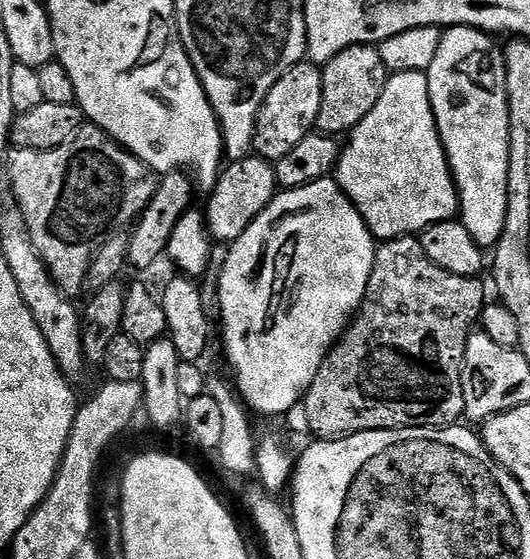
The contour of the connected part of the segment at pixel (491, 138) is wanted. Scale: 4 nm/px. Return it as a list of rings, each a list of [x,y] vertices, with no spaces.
[[[451,26],[443,33],[440,48],[436,48],[436,60],[425,71],[428,92],[442,147],[450,161],[454,185],[458,187],[460,221],[472,232],[472,240],[483,248],[497,246],[504,232],[506,208],[504,205],[504,155],[510,148],[510,121],[508,120],[508,96],[506,95],[506,62],[502,50],[491,35],[474,30],[471,26]]]

